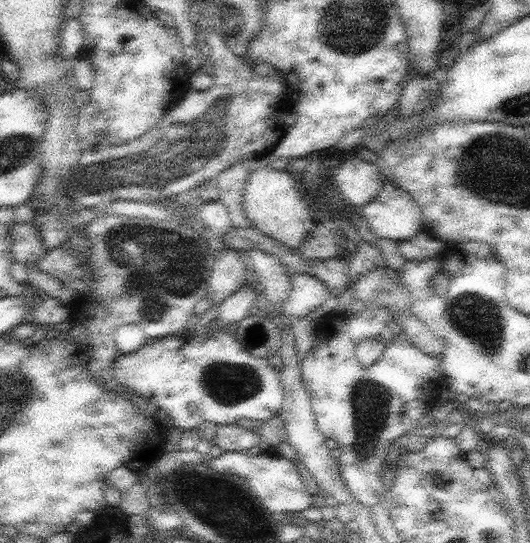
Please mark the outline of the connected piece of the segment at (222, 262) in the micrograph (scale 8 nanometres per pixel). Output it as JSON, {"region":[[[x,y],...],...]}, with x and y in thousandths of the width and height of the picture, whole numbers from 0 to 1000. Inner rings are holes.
{"region":[[[423,459],[408,471],[387,547],[396,551],[400,565],[408,569],[464,521],[464,486],[453,475],[453,466]]]}

